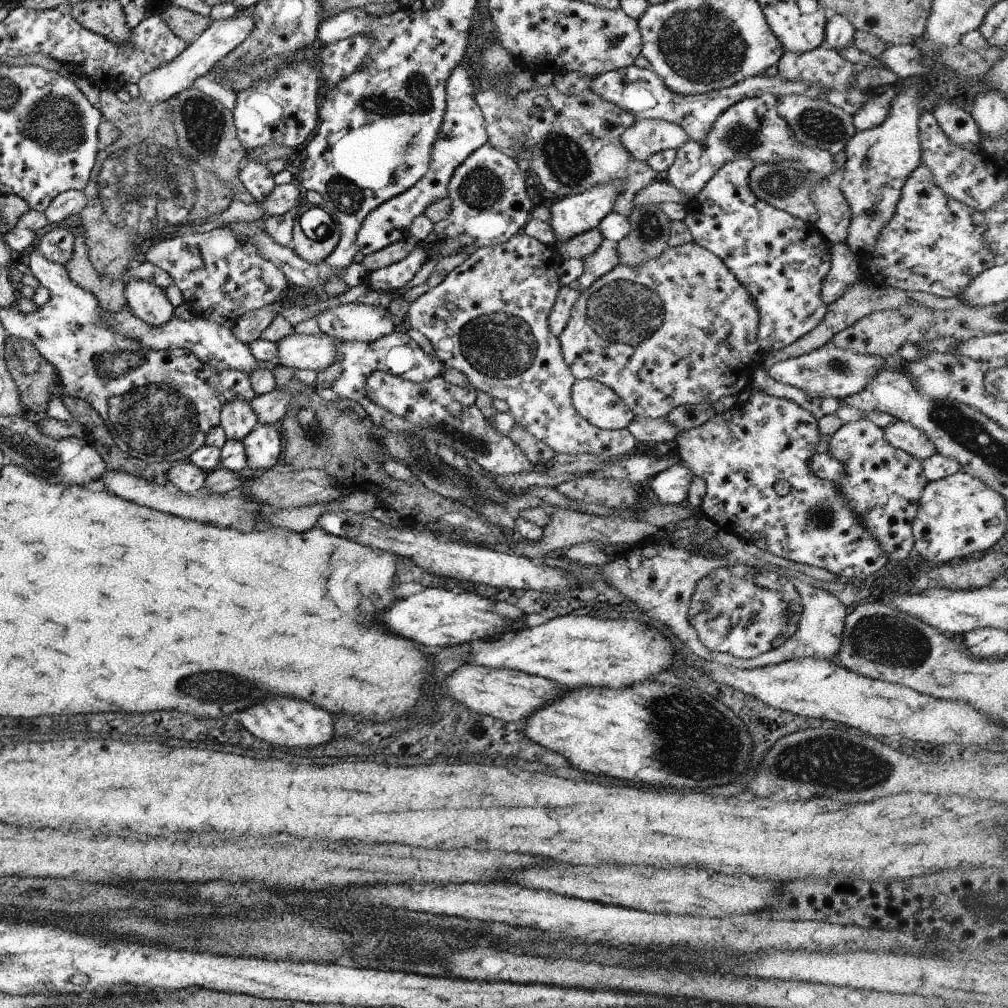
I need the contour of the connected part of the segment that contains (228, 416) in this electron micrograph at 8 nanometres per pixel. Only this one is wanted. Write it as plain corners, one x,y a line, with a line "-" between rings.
236,398
224,404
220,412
220,420
227,439
243,441
257,425
258,418
250,402

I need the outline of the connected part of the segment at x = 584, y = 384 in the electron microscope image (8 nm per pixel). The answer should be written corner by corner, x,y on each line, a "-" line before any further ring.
576,379
572,400
576,412
600,429
626,429
635,416
612,388
597,380

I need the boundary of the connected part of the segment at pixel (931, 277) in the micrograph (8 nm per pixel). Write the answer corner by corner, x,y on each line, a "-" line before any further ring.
920,164
906,179
892,220
868,252
868,266
862,266
865,278
876,286
920,290
942,298
958,296
976,276
996,265
994,252
984,244
986,222
980,211
948,198
936,186
930,168

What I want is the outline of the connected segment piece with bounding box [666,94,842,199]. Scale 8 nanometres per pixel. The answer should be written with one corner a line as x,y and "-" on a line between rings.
771,94
746,98
733,104
712,124
712,130
708,132
708,136
704,136
704,140
695,142
689,139
676,152
676,160
666,174
667,182
690,199
704,188
708,180
712,180
712,176
716,176
720,167
736,158
748,158
755,164
798,162
806,170
828,180
837,181
842,175
842,169
838,169
826,149
801,144
786,120
778,116
778,99

